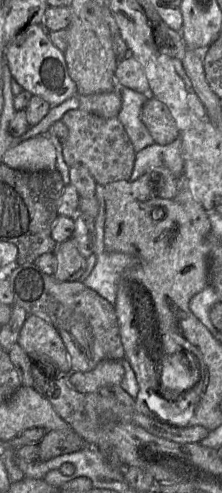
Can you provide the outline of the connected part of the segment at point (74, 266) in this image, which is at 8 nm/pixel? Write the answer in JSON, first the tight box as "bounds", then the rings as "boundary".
{"bounds":[53,238,86,282],"boundary":[[[70,238],[58,243],[53,253],[57,261],[53,277],[60,282],[78,281],[86,269],[86,258],[78,252],[74,241]]]}

